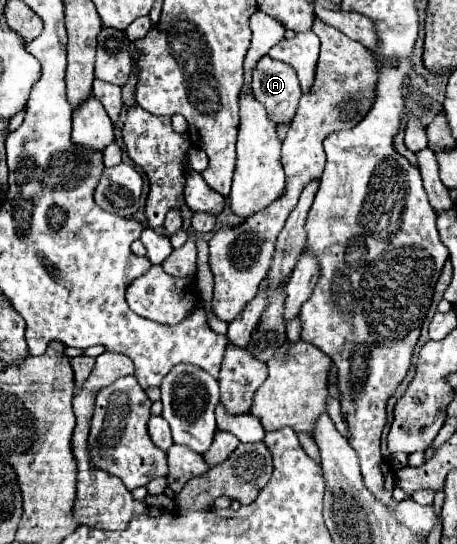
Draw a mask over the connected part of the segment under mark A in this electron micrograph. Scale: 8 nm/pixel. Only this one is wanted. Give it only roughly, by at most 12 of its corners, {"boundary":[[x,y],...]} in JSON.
{"boundary":[[263,55],[251,89],[277,125],[295,117],[291,65]]}

